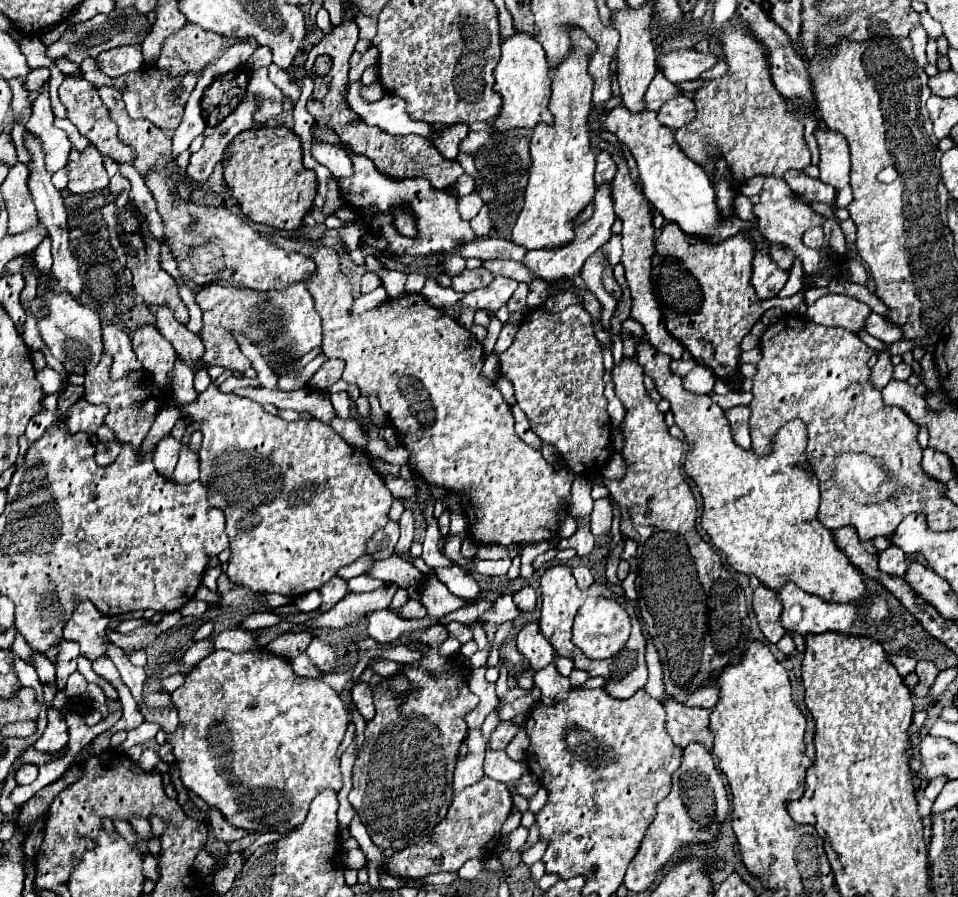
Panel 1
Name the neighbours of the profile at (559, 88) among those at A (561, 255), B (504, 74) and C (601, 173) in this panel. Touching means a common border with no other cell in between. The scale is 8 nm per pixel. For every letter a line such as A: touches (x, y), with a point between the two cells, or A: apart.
A: touches (556, 247)
B: touches (548, 104)
C: touches (594, 170)

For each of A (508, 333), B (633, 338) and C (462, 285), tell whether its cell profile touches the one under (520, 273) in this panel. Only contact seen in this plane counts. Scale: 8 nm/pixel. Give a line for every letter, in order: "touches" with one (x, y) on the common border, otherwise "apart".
A: apart
B: apart
C: touches (488, 270)

